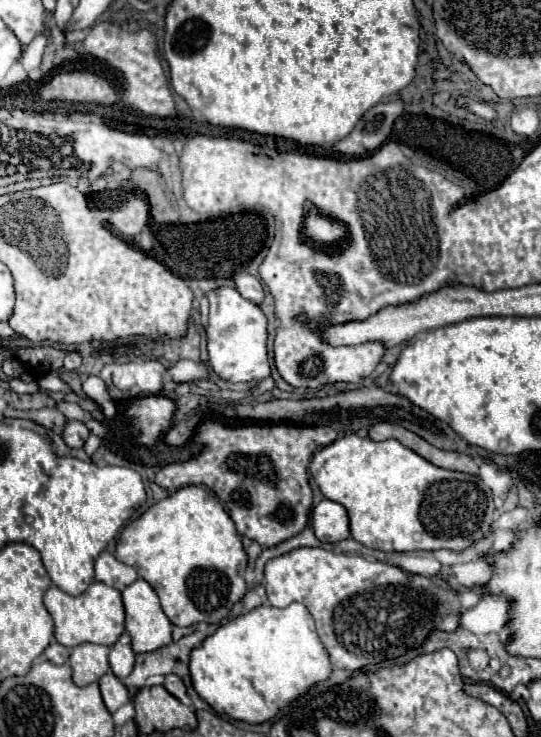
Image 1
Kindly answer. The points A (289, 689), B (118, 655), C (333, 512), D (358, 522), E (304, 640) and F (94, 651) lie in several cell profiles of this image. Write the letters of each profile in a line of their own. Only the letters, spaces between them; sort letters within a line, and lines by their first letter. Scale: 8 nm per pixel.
A E
B
C
D
F

